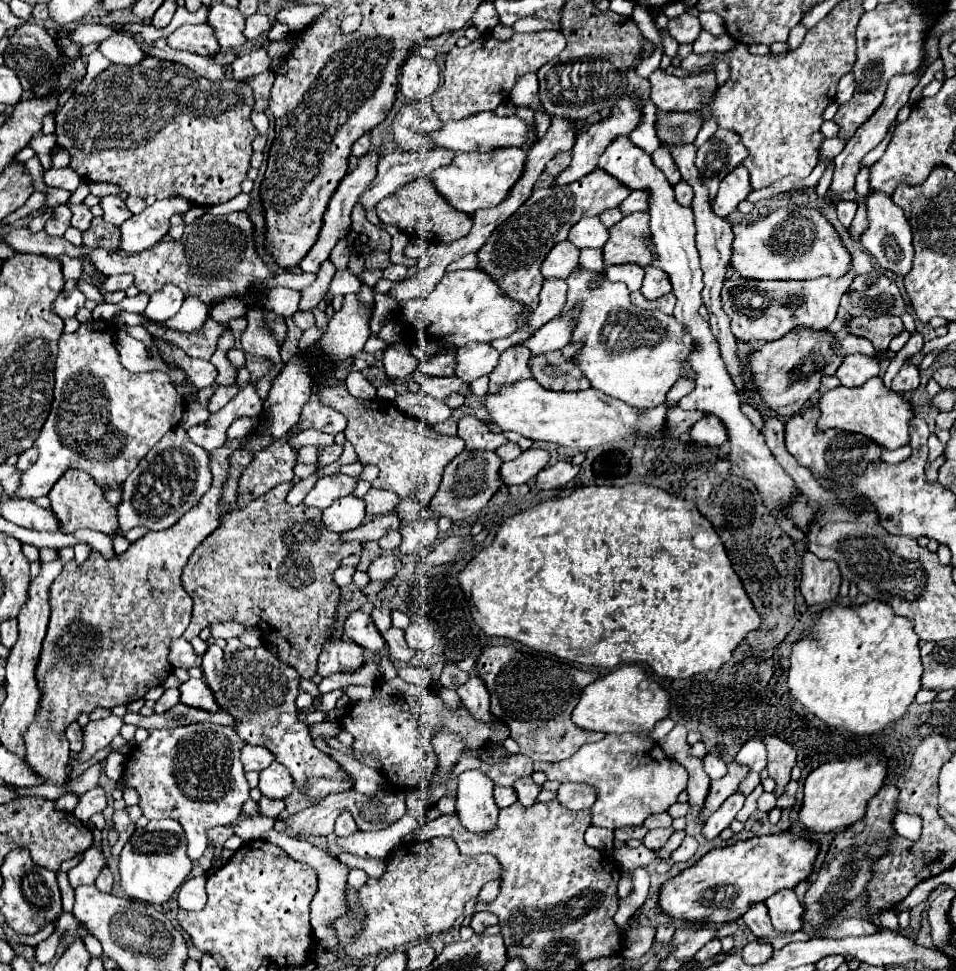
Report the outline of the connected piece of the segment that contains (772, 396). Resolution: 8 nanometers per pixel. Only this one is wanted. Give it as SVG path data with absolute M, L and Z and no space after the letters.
M796 329L784 335L784 339L770 341L762 349L748 353L748 367L752 371L752 381L764 405L780 417L796 415L808 401L808 397L818 391L820 379L824 375L834 375L836 367L842 363L842 357L838 357L832 351L834 341L836 337L830 335L828 331Z

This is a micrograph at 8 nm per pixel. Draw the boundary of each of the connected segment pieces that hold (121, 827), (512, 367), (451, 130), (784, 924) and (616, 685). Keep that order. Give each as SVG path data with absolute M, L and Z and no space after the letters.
M116 811L114 817L112 817L112 821L114 821L114 829L120 835L118 843L112 847L112 857L118 857L122 853L122 847L126 845L126 841L130 839L130 835L134 833L136 825L134 825L134 821L130 821L130 817L128 817L126 811Z
M526 345L508 347L500 355L500 361L494 367L494 371L490 373L490 389L488 391L496 391L496 387L516 381L516 379L530 379L532 371L528 367L528 361L530 361L530 351Z
M482 111L482 113L470 115L470 117L464 117L458 121L448 121L442 125L442 129L428 133L428 137L432 139L432 143L436 147L444 147L444 149L450 149L456 153L460 153L460 151L488 151L494 147L510 147L510 145L520 147L524 143L528 143L528 145L536 143L536 131L530 129L522 119L518 119L516 115L514 117L498 117L492 111Z
M782 889L766 899L766 907L772 919L772 927L778 933L794 933L802 927L802 903L792 889Z
M620 665L612 673L584 687L580 701L572 711L572 723L578 725L580 729L614 733L614 735L622 735L626 731L642 731L642 729L650 731L656 721L668 715L668 693L660 687L646 689L644 681L646 673L640 665Z

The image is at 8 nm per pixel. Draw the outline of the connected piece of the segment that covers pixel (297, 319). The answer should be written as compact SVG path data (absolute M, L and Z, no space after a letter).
M296 311L292 319L294 319L294 323L296 323L302 331L306 331L306 329L310 329L310 327L316 325L316 319L314 319L312 311Z

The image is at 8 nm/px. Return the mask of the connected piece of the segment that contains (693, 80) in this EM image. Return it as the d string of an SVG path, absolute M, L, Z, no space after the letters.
M656 69L650 75L650 85L650 101L660 113L692 111L696 103L706 107L718 89L714 73L676 77L668 75L664 69Z

